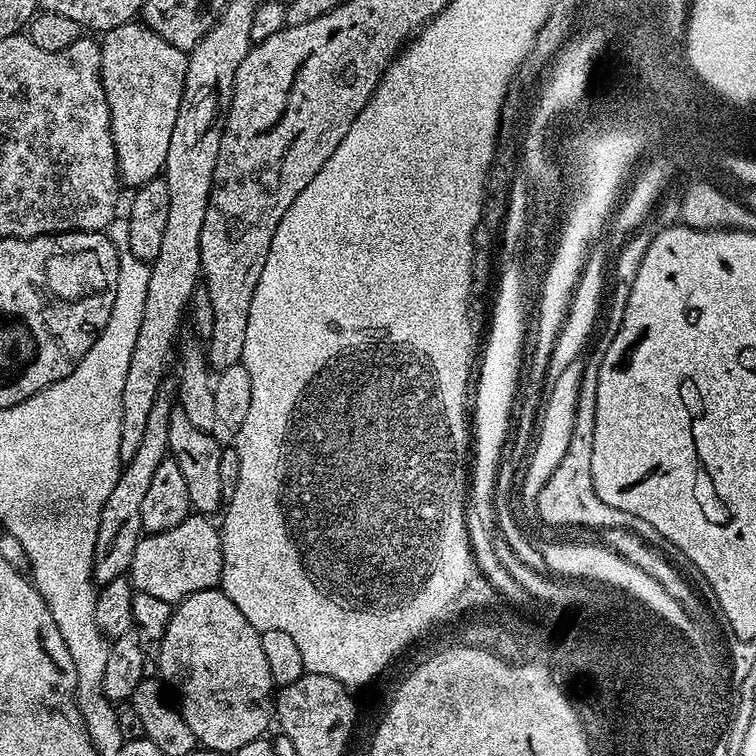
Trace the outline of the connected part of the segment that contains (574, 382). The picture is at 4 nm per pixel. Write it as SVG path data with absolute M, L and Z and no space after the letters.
M583 359L571 362L557 381L555 381L554 391L547 401L546 410L542 417L542 426L535 429L534 443L527 457L525 467L525 481L522 482L518 490L521 497L525 496L530 503L539 505L540 495L554 470L558 470L558 462L566 458L566 450L570 446L570 434L574 434L574 414L578 410L578 390L582 382L582 370L584 369Z

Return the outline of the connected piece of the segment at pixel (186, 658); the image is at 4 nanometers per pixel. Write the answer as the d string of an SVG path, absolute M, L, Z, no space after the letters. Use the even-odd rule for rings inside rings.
M219 587L190 594L173 607L170 626L158 642L159 675L176 691L182 718L199 747L235 754L246 742L261 739L273 723L274 685L260 634Z

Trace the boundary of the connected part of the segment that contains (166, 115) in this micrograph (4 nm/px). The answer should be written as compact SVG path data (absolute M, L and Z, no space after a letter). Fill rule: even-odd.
M129 22L103 33L99 41L102 54L102 86L106 90L106 102L110 106L112 137L116 147L116 162L120 178L129 189L157 179L164 171L166 154L170 150L170 134L174 134L174 122L178 122L180 103L186 82L188 53L178 46L170 46L166 38L158 38L143 22Z

